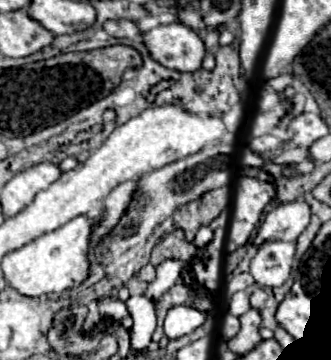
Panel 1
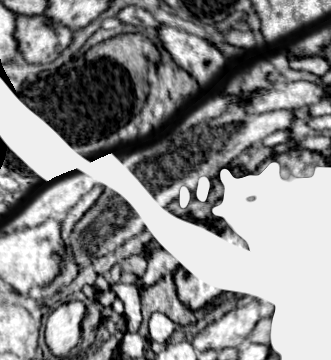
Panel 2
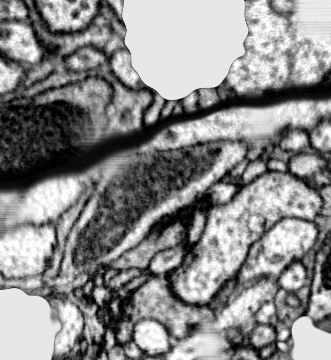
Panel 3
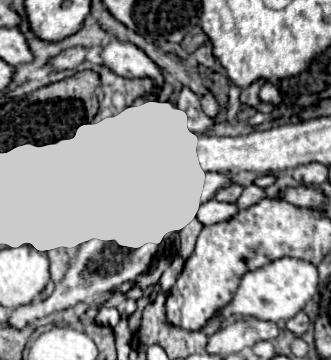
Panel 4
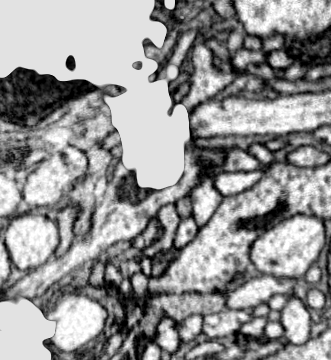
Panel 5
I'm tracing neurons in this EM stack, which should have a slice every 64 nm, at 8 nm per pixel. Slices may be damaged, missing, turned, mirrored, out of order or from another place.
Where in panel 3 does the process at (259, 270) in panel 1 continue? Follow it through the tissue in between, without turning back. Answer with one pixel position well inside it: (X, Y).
(293, 278)

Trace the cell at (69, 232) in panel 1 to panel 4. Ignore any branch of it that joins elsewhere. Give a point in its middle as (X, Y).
(16, 276)

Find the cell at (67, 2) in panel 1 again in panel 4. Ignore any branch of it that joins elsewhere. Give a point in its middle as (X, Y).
(12, 47)

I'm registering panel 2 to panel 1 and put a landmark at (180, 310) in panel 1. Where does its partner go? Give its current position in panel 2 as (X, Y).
(163, 311)

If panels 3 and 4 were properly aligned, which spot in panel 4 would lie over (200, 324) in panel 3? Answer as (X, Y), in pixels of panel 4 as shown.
(191, 348)

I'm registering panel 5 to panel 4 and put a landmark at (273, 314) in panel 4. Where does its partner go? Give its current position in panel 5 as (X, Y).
(286, 268)

